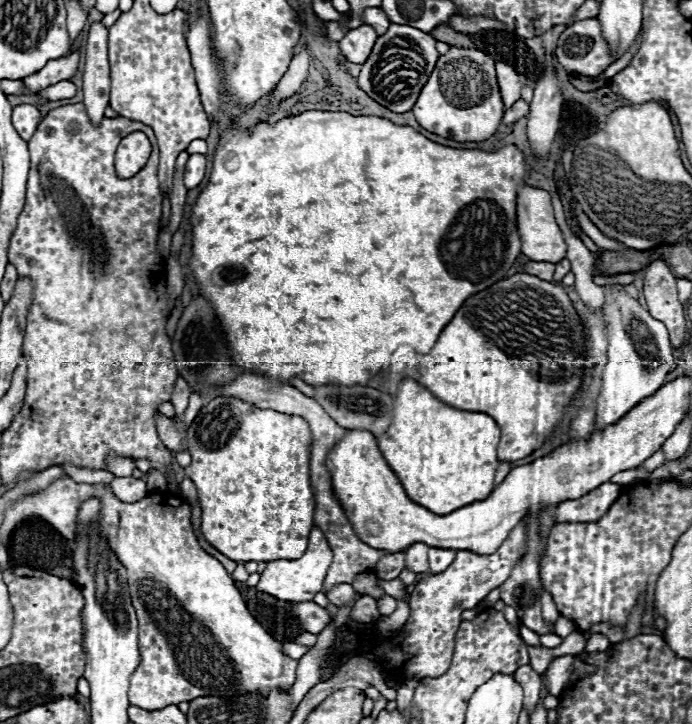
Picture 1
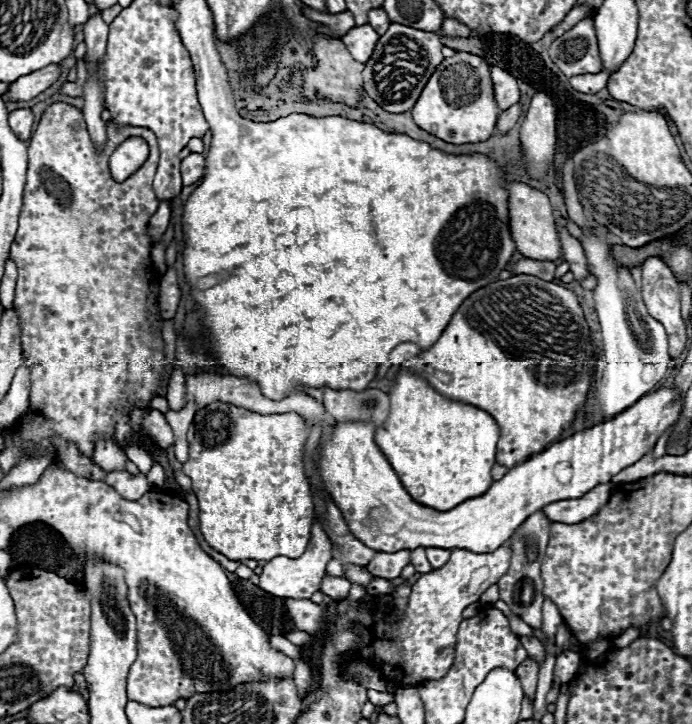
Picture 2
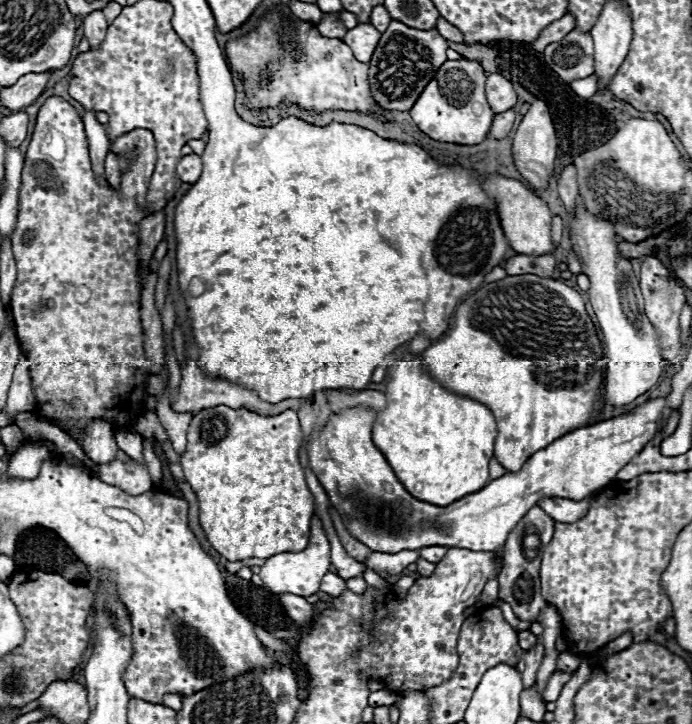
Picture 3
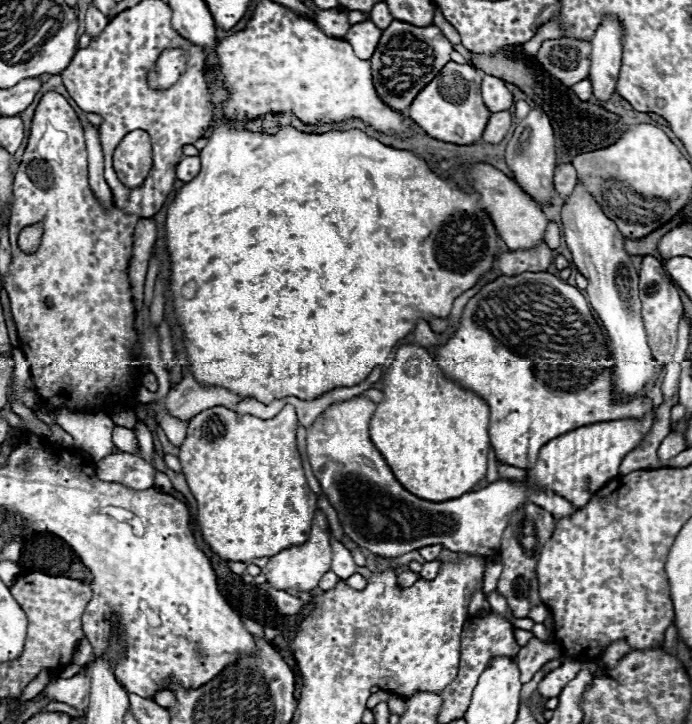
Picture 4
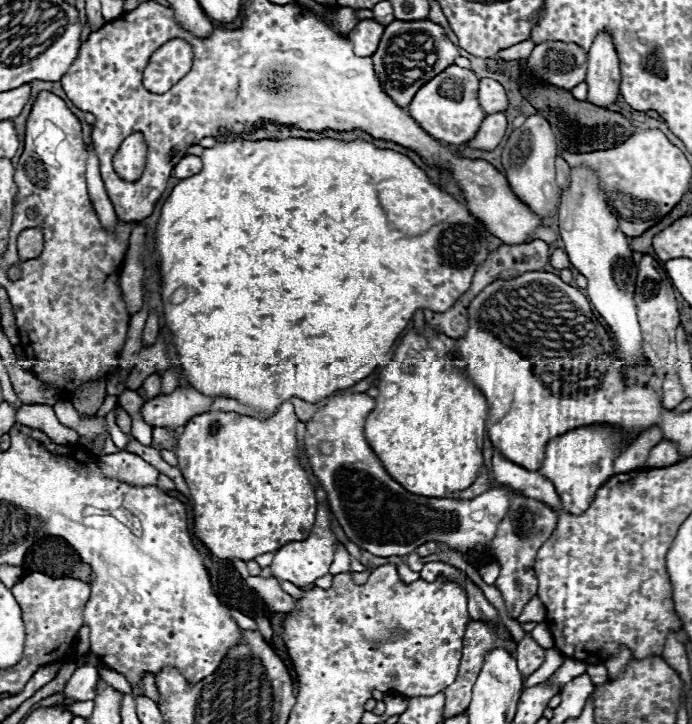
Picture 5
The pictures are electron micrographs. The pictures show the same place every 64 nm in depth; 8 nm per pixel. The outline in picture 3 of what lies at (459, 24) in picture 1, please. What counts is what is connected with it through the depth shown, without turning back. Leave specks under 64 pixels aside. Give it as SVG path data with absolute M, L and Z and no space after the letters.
M440 18L440 20L436 22L436 30L440 30L440 34L442 34L446 40L450 40L450 42L464 42L464 34L462 34L456 26L452 26L450 22L446 22L444 18Z

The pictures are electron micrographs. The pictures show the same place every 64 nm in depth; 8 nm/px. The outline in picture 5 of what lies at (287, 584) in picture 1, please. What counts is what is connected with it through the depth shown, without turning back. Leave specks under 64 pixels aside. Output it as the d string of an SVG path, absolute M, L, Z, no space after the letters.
M320 504L310 536L302 542L290 542L290 544L282 546L274 554L274 560L270 562L270 572L272 572L270 576L274 576L278 582L292 582L298 588L310 588L310 586L314 586L316 578L322 578L324 574L328 574L330 564L334 560L334 546L336 546L336 538L330 528L328 508L324 504Z

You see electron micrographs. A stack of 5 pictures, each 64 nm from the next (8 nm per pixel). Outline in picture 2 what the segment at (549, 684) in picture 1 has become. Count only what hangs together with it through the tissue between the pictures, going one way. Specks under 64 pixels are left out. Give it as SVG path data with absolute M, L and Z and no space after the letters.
M562 652L560 656L556 656L554 684L558 684L558 686L568 684L574 678L578 666L580 666L580 654L576 654L576 652Z

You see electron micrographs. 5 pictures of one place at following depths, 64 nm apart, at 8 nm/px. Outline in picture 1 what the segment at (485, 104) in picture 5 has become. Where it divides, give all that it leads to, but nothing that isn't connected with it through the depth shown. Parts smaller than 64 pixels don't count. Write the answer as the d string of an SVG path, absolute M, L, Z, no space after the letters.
M506 62L496 64L496 76L498 76L498 86L500 86L504 108L508 108L512 106L512 102L520 100L520 88L522 88L520 76L516 74L514 66Z

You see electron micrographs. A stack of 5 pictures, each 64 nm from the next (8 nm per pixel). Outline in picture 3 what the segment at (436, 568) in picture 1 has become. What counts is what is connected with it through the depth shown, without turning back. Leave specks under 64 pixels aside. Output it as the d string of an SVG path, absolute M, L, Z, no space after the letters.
M426 546L420 550L420 554L432 564L438 564L446 556L446 552L448 552L448 548L444 548L444 546Z

